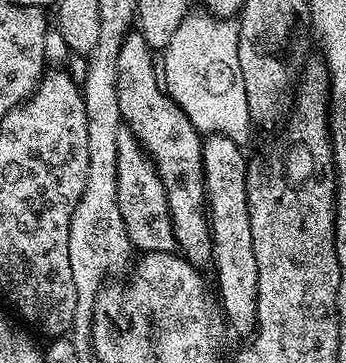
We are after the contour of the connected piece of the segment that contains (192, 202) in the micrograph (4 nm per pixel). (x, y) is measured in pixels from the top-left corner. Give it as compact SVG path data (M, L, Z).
M138 30L128 31L127 36L121 42L121 48L117 50L117 106L119 107L120 121L135 135L135 139L139 141L143 151L147 153L152 164L155 165L155 172L159 175L159 181L163 187L163 193L167 199L167 213L171 219L171 233L175 239L175 248L185 257L187 263L194 266L201 266L211 260L211 227L209 225L209 217L205 209L205 193L203 191L203 142L204 137L193 126L193 122L189 122L187 115L181 110L181 106L177 106L177 102L167 95L166 91L161 87L161 76L157 71L157 60L153 57L153 49L146 44L145 38Z

